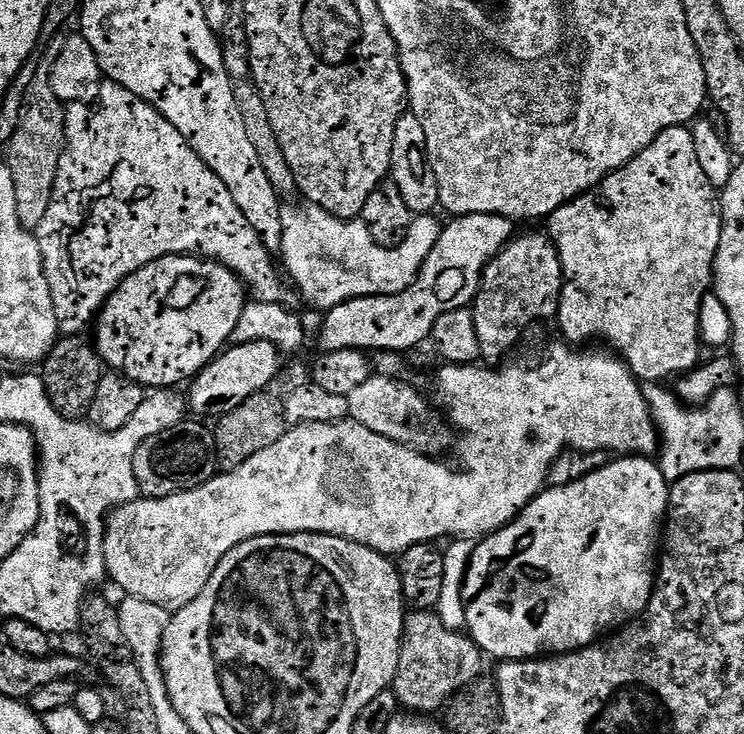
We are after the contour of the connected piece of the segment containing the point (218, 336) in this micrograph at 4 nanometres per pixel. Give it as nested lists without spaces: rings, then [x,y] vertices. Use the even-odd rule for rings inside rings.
[[[164,256],[130,274],[112,291],[94,324],[96,351],[109,369],[137,380],[145,389],[175,389],[183,380],[191,381],[224,351],[245,305],[246,285],[225,264],[198,256]]]

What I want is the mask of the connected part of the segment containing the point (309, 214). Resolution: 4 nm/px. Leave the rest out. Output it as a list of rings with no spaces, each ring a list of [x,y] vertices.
[[[296,202],[285,203],[280,210],[280,213],[282,214],[282,246],[280,247],[279,255],[281,257],[284,256],[284,262],[288,266],[289,272],[287,272],[287,275],[290,277],[290,280],[290,275],[292,275],[292,280],[297,284],[298,287],[300,287],[301,294],[304,295],[306,299],[313,300],[311,303],[320,310],[333,308],[339,304],[344,304],[347,302],[347,300],[353,300],[359,296],[393,296],[394,294],[398,294],[402,290],[409,288],[411,284],[415,282],[417,274],[422,270],[422,266],[426,262],[426,258],[430,258],[430,250],[434,250],[434,242],[438,242],[442,227],[441,221],[438,222],[435,220],[437,218],[435,215],[417,215],[415,219],[413,219],[410,230],[406,234],[406,238],[401,242],[401,244],[397,244],[394,248],[383,248],[381,244],[375,244],[371,236],[369,236],[368,228],[364,224],[363,219],[357,218],[347,221],[343,220],[342,218],[338,218],[334,214],[330,214],[326,210],[322,210],[322,206],[318,206],[317,204],[300,202],[300,205],[296,205],[292,203]]]

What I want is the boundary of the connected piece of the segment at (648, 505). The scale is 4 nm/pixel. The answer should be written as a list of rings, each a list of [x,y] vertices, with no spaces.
[[[628,454],[623,458],[613,460],[616,460],[613,464],[604,464],[601,468],[594,469],[589,476],[581,475],[571,482],[561,483],[559,485],[561,488],[549,487],[541,492],[535,500],[531,500],[520,511],[520,515],[516,519],[504,528],[483,537],[479,541],[480,544],[477,543],[473,547],[472,562],[468,566],[468,573],[464,575],[464,609],[466,610],[467,635],[472,637],[472,641],[479,646],[481,652],[489,657],[497,656],[497,661],[500,662],[544,658],[549,654],[579,652],[580,649],[597,643],[609,630],[619,629],[643,613],[644,607],[652,597],[654,557],[657,555],[658,545],[662,540],[662,525],[668,514],[670,483],[663,476],[659,463],[655,459]]]

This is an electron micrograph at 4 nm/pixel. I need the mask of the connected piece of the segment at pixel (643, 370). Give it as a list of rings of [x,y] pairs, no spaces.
[[[681,126],[667,128],[665,132],[660,132],[653,144],[646,146],[646,150],[639,152],[624,168],[618,169],[617,172],[609,172],[601,184],[595,184],[588,192],[583,192],[575,200],[563,204],[557,212],[547,217],[546,231],[556,241],[556,248],[560,252],[560,261],[564,267],[564,293],[560,295],[558,313],[560,328],[565,336],[563,339],[572,346],[588,346],[593,342],[600,342],[600,339],[608,340],[607,347],[628,365],[628,369],[641,382],[664,382],[667,376],[675,378],[683,373],[691,372],[702,360],[699,316],[704,297],[709,295],[714,284],[716,255],[722,238],[723,221],[718,190],[712,185],[710,178],[706,178],[706,170],[702,170],[698,162],[698,150],[694,150],[694,138],[691,131]]]

